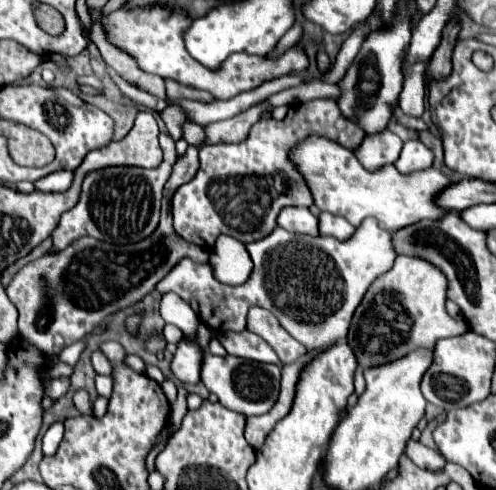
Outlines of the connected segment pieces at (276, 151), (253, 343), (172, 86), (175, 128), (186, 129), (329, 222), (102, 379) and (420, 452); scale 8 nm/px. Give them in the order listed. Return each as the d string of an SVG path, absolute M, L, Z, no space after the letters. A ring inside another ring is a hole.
M329 97L291 107L283 121L261 119L251 127L247 139L237 145L223 143L203 147L199 153L201 167L197 175L189 183L181 185L171 199L175 231L203 249L211 249L215 239L223 233L249 243L263 239L275 229L279 209L287 205L309 207L313 203L311 193L307 191L303 177L299 177L287 161L289 145L307 133L325 135L347 149L355 149L355 145L365 137L365 131L359 129L355 121L349 121L341 113L337 101Z
M219 333L217 335L229 355L245 357L261 363L279 363L277 353L255 333Z
M165 79L165 87L167 87L167 97L171 97L171 99L189 97L189 99L199 99L199 101L213 101L213 95L209 95L207 91L175 83L173 79Z
M167 107L165 111L161 111L161 119L165 121L169 135L177 141L181 139L181 125L187 121L187 115L179 109L179 107Z
M185 123L182 127L183 139L189 143L189 145L199 145L203 143L203 127L195 125L195 123Z
M321 213L319 215L319 235L323 237L335 237L335 239L345 239L351 237L351 233L355 231L353 225L349 225L347 221L343 221L343 217L335 217L331 213Z
M97 375L95 377L95 383L97 383L97 393L105 399L111 397L113 393L113 377L111 375Z
M409 441L405 453L421 469L427 469L427 471L435 471L437 473L437 471L441 471L445 467L445 459L437 451L421 445L419 441Z

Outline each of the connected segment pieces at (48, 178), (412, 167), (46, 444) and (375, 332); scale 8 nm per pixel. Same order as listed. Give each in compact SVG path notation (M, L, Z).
M55 171L35 181L35 189L37 191L65 191L67 187L71 187L71 181L73 181L73 171Z
M407 141L403 145L399 159L395 161L395 167L401 173L413 173L431 167L431 163L433 163L433 153L421 141Z
M55 421L55 423L47 429L47 433L45 433L45 437L43 437L43 455L45 455L45 457L49 457L49 455L53 455L53 453L57 451L61 437L63 437L63 423L61 423L61 421Z
M397 257L389 273L371 285L353 315L347 343L351 345L359 367L387 365L417 349L431 351L439 337L459 337L469 331L465 321L447 315L445 301L447 279L435 265L417 261L417 257Z

